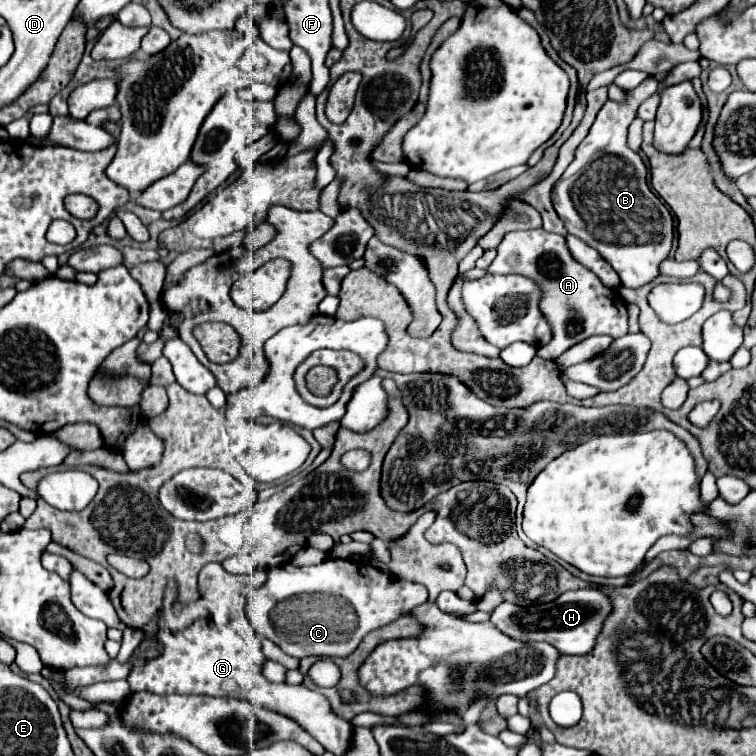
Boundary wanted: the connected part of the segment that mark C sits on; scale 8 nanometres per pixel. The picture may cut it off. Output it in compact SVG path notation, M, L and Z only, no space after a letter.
M330 558L316 566L270 568L266 584L248 596L246 610L256 634L272 640L290 656L346 658L368 632L410 614L426 600L428 590L422 584L388 576L368 562Z

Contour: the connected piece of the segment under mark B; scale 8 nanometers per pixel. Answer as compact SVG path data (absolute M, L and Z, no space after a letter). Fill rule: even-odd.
M650 76L646 78L638 88L628 90L628 100L626 102L614 102L608 100L602 110L596 116L596 122L592 124L588 136L580 142L576 148L576 156L572 164L566 168L562 178L554 184L552 188L552 204L558 216L562 218L568 234L578 236L584 240L588 246L598 250L598 254L616 270L616 274L622 280L624 288L640 288L648 282L652 282L656 276L660 276L660 264L668 258L672 250L672 240L674 240L674 220L666 204L650 190L648 186L648 170L640 158L640 154L632 152L626 144L626 130L630 122L636 118L638 106L650 98L658 90L658 82ZM604 156L616 156L608 160L626 160L626 162L598 162L606 160Z

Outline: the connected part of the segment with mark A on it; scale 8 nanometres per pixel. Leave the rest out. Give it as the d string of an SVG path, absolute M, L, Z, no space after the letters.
M544 228L508 232L498 246L498 256L490 264L488 272L496 274L522 274L542 288L540 310L552 324L552 342L544 348L538 348L538 356L544 360L556 360L574 344L586 340L594 334L610 334L614 338L628 332L628 314L626 302L612 288L606 288L594 272L584 268L578 260L572 258L566 238L560 234L546 232Z

